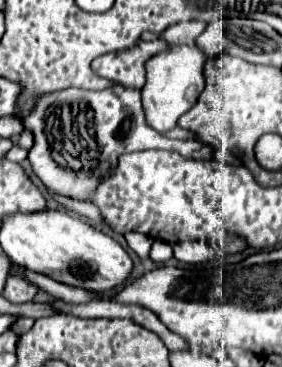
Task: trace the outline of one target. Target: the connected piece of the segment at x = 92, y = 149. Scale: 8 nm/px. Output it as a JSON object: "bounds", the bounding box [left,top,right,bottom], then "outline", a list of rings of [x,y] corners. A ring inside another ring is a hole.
{"bounds":[21,84,215,202],"outline":[[[121,84],[101,92],[67,88],[49,96],[41,96],[41,100],[37,100],[37,108],[29,116],[21,116],[21,120],[25,128],[33,130],[35,136],[35,146],[27,156],[33,172],[49,190],[83,202],[93,198],[93,190],[107,176],[111,176],[111,172],[117,168],[119,156],[127,152],[163,148],[179,152],[189,160],[211,160],[215,156],[213,146],[197,140],[169,140],[147,126],[141,108],[141,92],[121,88]]]}

